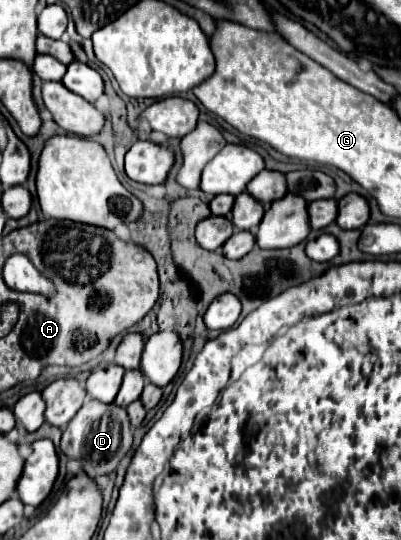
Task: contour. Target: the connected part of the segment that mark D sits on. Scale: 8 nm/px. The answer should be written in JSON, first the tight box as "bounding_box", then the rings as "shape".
{"bounding_box":[61,398,133,478],"shape":[[[91,398],[85,400],[81,410],[67,424],[63,438],[61,438],[63,454],[79,460],[83,472],[89,478],[113,474],[115,468],[119,466],[119,462],[129,452],[131,444],[133,444],[133,430],[129,426],[127,412],[123,408],[117,408],[115,404],[101,404],[101,402],[91,400]]]}

